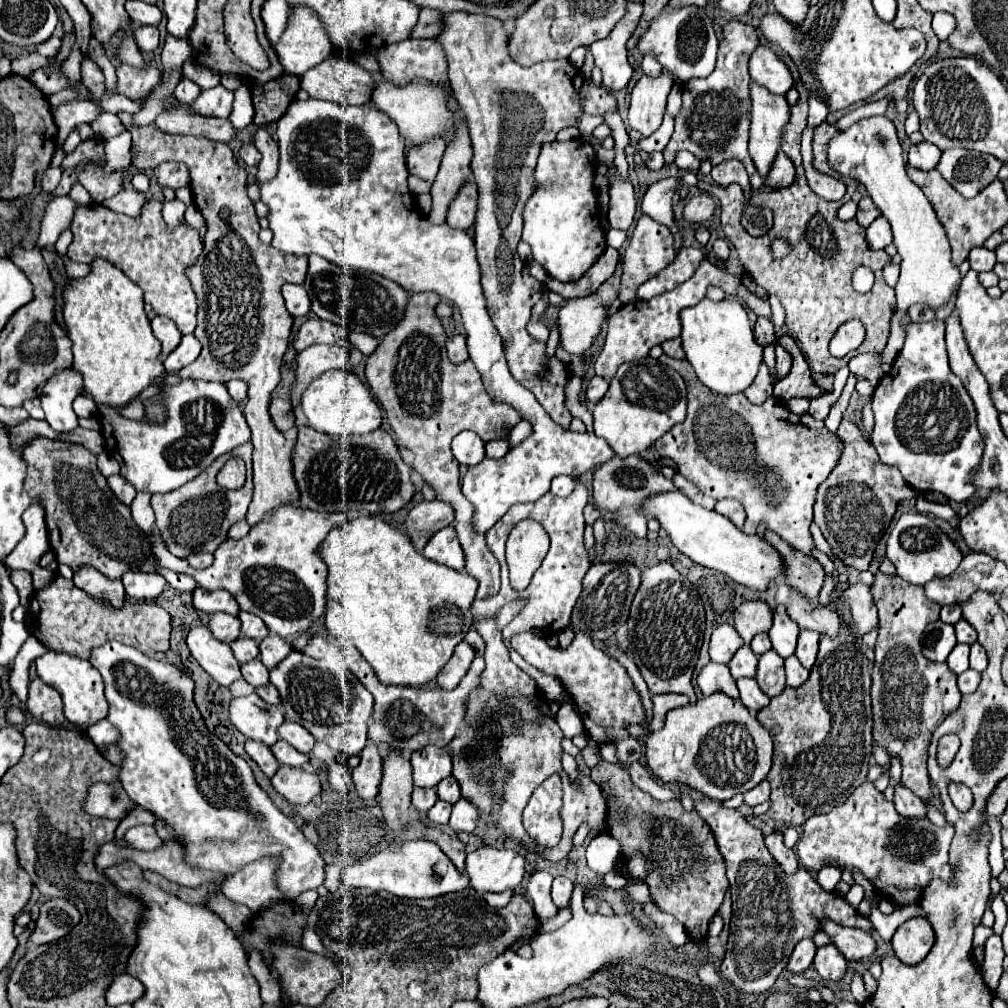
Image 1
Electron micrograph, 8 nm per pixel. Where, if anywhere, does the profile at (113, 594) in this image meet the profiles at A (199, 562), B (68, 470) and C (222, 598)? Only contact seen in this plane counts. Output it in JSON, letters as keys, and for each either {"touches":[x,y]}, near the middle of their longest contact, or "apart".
{"A":"apart","B":{"touches":[98,569]},"C":"apart"}

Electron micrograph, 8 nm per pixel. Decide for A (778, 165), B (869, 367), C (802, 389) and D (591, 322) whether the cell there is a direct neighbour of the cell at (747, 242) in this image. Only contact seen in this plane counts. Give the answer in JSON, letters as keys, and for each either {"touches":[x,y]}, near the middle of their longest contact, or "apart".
{"A":{"touches":[794,170]},"B":{"touches":[862,353]},"C":{"touches":[801,352]},"D":"apart"}

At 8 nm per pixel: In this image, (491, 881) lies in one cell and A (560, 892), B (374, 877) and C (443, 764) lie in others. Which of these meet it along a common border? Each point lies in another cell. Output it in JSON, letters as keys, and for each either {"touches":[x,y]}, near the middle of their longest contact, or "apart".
{"A":"apart","B":{"touches":[468,878]},"C":"apart"}

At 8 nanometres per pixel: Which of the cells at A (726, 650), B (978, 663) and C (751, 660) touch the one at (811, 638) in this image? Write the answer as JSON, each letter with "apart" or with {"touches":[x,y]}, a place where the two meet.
{"A":"apart","B":"apart","C":"apart"}

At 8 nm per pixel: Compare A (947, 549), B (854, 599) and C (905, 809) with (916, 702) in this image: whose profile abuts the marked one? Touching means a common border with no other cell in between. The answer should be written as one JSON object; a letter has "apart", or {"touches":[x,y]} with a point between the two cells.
{"A":{"touches":[907,581]},"B":{"touches":[875,604]},"C":{"touches":[912,792]}}

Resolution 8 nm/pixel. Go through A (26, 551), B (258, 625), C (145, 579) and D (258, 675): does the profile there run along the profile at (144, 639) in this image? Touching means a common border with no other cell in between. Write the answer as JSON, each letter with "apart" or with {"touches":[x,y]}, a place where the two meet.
{"A":{"touches":[47,584]},"B":"apart","C":{"touches":[140,601]},"D":"apart"}

